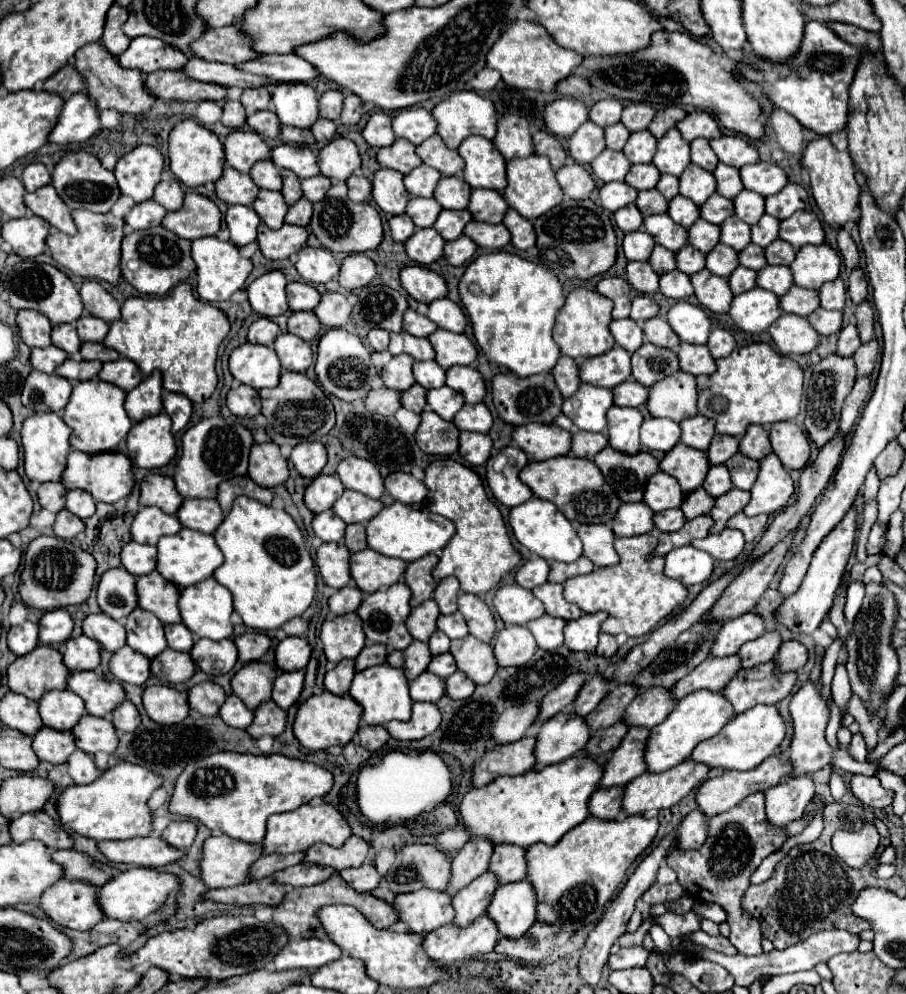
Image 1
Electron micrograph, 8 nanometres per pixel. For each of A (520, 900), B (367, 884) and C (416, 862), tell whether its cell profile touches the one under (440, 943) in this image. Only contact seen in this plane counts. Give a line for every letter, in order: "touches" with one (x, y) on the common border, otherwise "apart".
A: touches (495, 923)
B: apart
C: apart

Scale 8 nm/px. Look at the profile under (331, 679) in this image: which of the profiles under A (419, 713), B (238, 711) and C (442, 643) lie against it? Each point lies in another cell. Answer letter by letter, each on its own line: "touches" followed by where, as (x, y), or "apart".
A: apart
B: apart
C: apart

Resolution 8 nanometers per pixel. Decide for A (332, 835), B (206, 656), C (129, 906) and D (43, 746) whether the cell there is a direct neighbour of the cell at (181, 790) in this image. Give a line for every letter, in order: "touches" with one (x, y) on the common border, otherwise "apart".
A: touches (282, 812)
B: apart
C: apart
D: apart

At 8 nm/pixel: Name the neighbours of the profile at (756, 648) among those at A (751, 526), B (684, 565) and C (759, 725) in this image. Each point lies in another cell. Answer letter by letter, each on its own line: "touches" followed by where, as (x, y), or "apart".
A: apart
B: apart
C: apart

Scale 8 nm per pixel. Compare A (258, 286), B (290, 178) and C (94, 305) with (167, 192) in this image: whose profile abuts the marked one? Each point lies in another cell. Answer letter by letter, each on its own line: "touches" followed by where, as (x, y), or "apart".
A: apart
B: apart
C: apart

